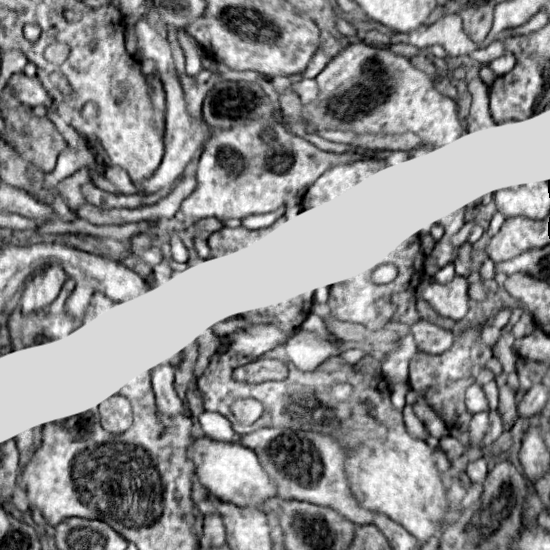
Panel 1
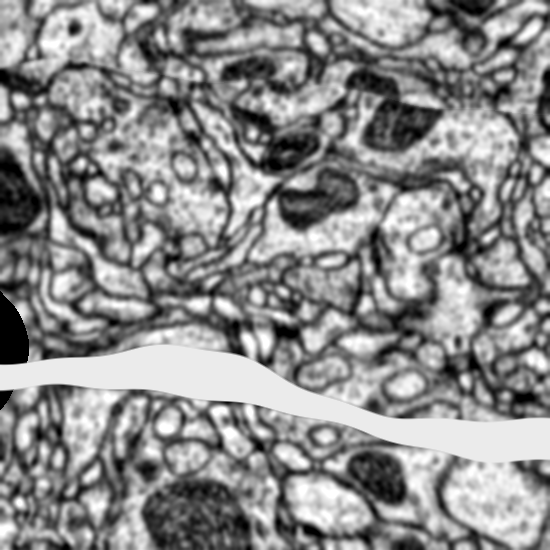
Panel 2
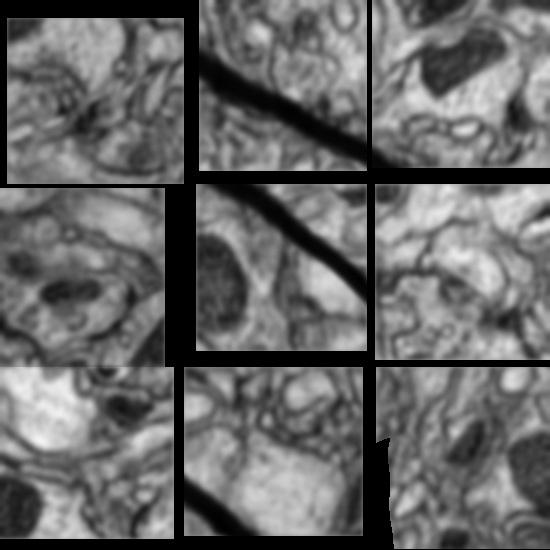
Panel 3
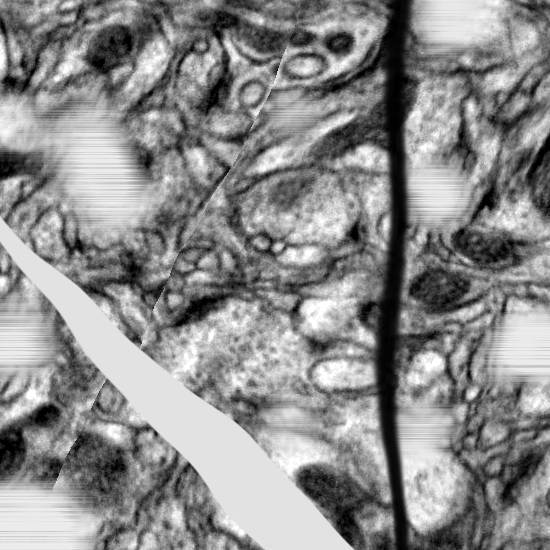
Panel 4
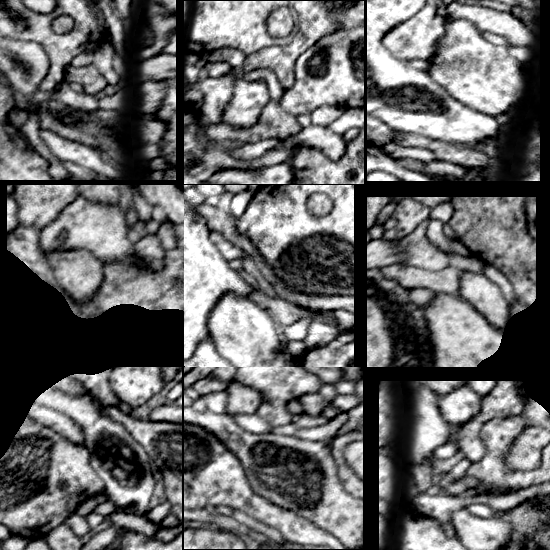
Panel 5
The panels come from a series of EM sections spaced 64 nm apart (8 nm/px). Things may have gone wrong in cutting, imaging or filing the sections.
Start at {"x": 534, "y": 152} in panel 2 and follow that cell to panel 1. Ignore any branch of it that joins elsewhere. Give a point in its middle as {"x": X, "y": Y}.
{"x": 533, "y": 201}

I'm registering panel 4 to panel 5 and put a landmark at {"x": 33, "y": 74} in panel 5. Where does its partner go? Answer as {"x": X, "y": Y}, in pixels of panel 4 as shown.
{"x": 247, "y": 33}

